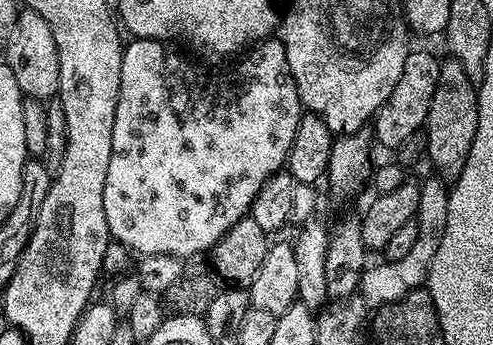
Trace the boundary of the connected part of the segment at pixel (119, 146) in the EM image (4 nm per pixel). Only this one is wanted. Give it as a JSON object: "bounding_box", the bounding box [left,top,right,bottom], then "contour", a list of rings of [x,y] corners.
{"bounding_box":[102,37,302,260],"contour":[[[269,37],[255,48],[249,49],[233,70],[228,70],[225,74],[211,74],[210,71],[195,66],[190,59],[183,58],[176,51],[179,49],[153,38],[132,38],[129,43],[124,46],[122,56],[122,80],[118,92],[118,108],[114,116],[110,168],[106,168],[106,188],[102,192],[102,208],[106,212],[109,235],[120,245],[128,247],[133,255],[157,254],[174,256],[181,260],[189,260],[195,254],[207,255],[240,221],[249,217],[256,197],[272,177],[285,169],[288,153],[292,151],[294,136],[302,117],[302,107],[296,81],[286,58],[286,48],[279,37]]]}

